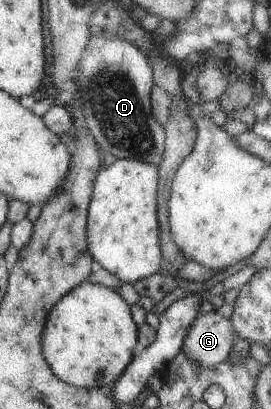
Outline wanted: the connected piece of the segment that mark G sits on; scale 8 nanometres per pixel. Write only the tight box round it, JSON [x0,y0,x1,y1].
[181,310,238,367]

